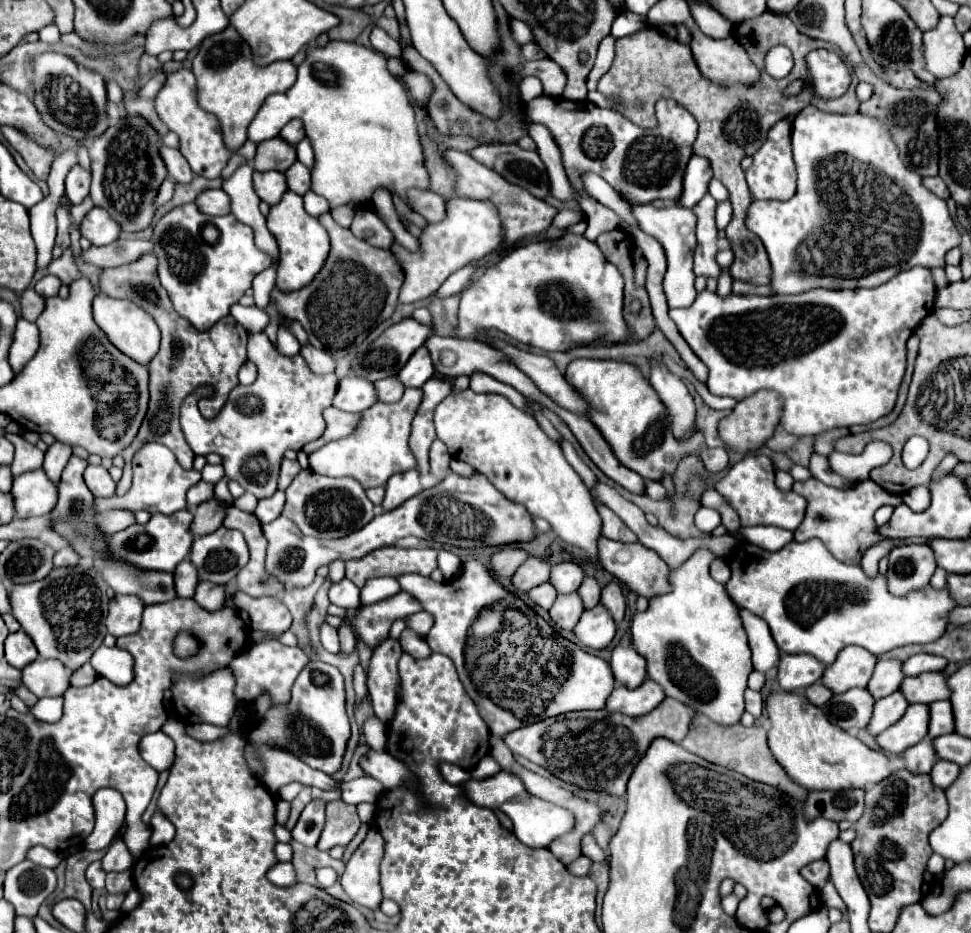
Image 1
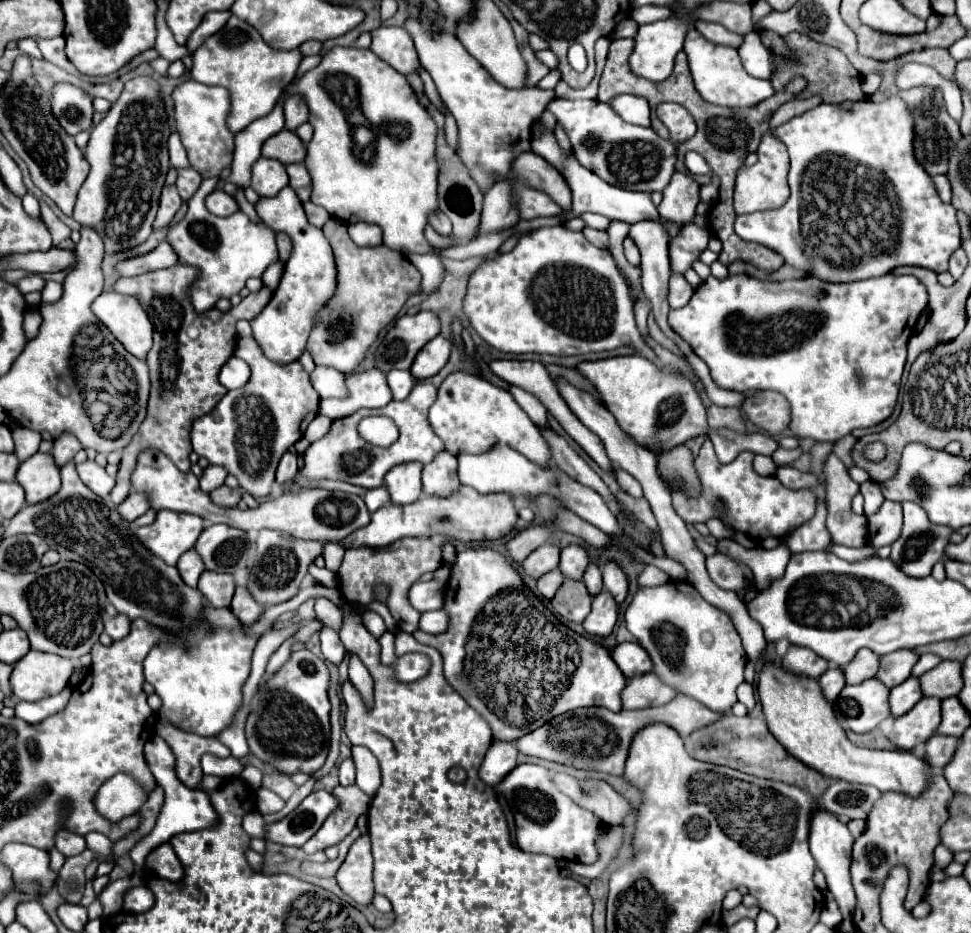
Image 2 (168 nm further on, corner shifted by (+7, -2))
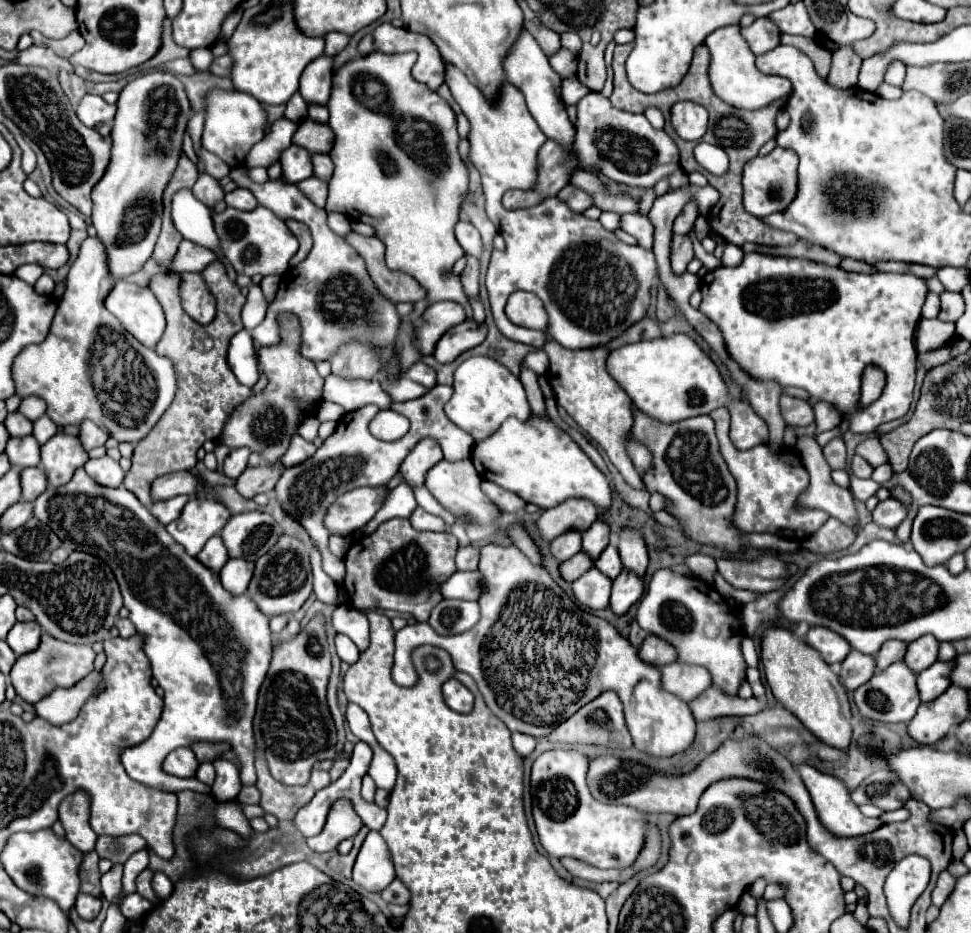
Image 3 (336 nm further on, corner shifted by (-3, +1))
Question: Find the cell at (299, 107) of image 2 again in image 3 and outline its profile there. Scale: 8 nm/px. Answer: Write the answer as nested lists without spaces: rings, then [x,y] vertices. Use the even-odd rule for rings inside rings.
[[[319,56],[315,62],[307,64],[301,74],[301,96],[305,102],[325,104],[331,94],[331,78],[333,78],[333,56]]]

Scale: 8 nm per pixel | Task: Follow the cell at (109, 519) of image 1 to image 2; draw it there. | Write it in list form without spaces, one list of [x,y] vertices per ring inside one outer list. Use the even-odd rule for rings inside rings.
[[[131,493],[131,497],[127,497],[121,505],[117,505],[117,513],[121,513],[121,517],[125,517],[125,521],[129,523],[141,517],[147,509],[149,509],[147,497],[141,497],[141,493]]]

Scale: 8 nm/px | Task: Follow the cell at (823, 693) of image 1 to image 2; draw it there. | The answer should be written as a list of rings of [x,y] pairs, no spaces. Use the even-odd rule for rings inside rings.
[[[829,669],[829,671],[825,671],[817,681],[819,681],[823,697],[827,701],[835,701],[835,697],[839,695],[839,691],[845,687],[845,679],[843,679],[841,669]]]

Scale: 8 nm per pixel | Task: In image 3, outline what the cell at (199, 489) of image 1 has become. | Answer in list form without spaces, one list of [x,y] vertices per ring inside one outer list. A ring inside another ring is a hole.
[[[247,446],[231,450],[231,454],[225,458],[225,474],[229,478],[239,478],[247,466],[245,460],[249,460],[249,454],[251,454],[251,450],[247,450]]]

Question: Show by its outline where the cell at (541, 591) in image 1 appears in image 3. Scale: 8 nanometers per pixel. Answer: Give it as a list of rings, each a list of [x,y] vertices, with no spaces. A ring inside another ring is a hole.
[[[579,552],[575,554],[573,558],[569,558],[567,562],[561,564],[561,576],[567,580],[567,582],[573,582],[577,580],[581,574],[585,574],[589,568],[593,568],[595,560],[587,554],[587,552]]]

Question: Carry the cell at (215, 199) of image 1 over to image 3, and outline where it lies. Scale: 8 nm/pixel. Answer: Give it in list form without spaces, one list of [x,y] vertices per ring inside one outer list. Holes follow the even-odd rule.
[[[237,188],[229,194],[225,194],[225,204],[231,208],[239,208],[239,210],[253,210],[259,206],[257,198],[247,188]]]

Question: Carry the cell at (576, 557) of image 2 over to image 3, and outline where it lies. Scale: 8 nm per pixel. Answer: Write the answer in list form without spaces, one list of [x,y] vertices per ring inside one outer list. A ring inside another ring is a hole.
[[[595,520],[589,530],[583,532],[583,550],[591,554],[591,558],[599,558],[603,548],[609,544],[609,524],[603,520]]]

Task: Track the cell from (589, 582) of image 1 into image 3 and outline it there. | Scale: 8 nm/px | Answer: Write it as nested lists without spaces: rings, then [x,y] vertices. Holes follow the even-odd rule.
[[[609,544],[609,546],[601,552],[601,556],[597,558],[595,566],[597,566],[605,576],[609,576],[611,580],[617,578],[619,572],[623,570],[623,564],[621,564],[621,558],[619,558],[619,550],[617,550],[617,546]]]

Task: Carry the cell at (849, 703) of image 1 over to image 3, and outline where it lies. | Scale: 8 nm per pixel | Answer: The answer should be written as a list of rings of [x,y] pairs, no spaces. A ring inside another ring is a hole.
[[[905,660],[891,664],[887,670],[879,670],[869,682],[855,690],[855,704],[861,716],[879,722],[909,722],[921,704],[915,678],[917,674],[905,664]]]

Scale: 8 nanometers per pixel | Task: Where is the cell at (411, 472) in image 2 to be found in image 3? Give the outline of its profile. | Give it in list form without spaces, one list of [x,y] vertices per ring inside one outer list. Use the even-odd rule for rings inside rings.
[[[425,438],[423,442],[417,442],[417,446],[411,450],[409,458],[401,464],[401,474],[405,476],[405,482],[411,486],[421,486],[425,482],[425,474],[429,468],[433,468],[439,460],[443,460],[441,446]]]

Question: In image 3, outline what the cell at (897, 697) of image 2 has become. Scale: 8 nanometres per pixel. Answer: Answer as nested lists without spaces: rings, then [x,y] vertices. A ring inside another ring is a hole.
[[[937,660],[933,666],[923,670],[917,676],[917,686],[921,694],[921,702],[931,702],[937,696],[941,696],[951,686],[951,670],[955,666],[955,660],[941,662]]]

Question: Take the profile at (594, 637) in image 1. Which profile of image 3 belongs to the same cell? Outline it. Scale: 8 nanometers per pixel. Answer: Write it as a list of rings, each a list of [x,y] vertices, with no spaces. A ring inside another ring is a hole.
[[[623,570],[619,578],[613,580],[613,592],[611,592],[611,610],[615,614],[625,614],[643,594],[643,578],[635,572]]]

